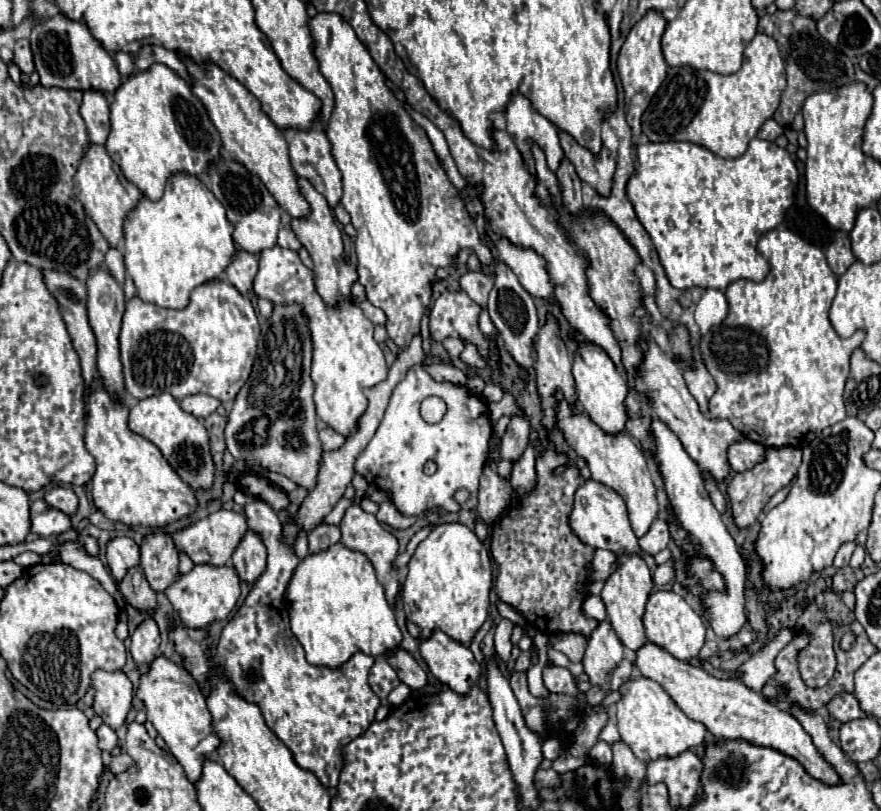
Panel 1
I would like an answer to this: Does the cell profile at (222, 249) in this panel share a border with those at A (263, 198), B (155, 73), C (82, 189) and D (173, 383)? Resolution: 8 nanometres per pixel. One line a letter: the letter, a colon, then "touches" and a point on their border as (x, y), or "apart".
A: touches (225, 212)
B: touches (168, 181)
C: touches (126, 220)
D: touches (172, 308)

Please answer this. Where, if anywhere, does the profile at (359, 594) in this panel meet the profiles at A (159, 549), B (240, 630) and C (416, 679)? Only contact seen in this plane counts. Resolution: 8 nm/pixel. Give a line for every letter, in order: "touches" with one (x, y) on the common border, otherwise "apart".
A: apart
B: touches (300, 642)
C: touches (391, 653)

